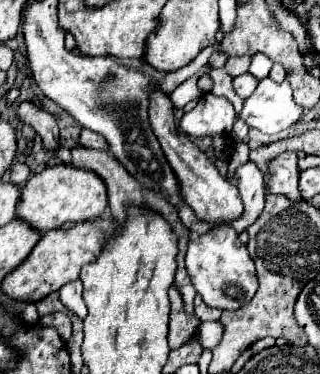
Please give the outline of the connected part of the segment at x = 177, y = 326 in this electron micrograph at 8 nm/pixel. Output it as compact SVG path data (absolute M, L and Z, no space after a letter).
M171 286L169 288L169 298L171 298L171 322L169 322L169 348L175 350L179 346L183 346L185 342L189 342L201 320L197 316L187 316L185 314L185 304L183 304L183 298L181 298L181 292Z

